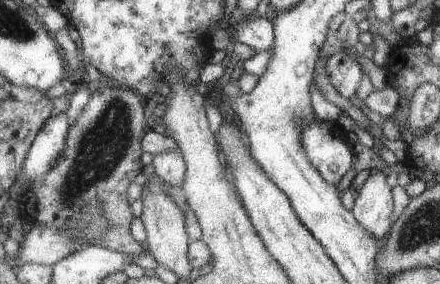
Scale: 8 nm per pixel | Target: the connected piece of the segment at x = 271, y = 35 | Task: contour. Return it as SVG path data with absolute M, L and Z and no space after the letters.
M268 16L257 18L245 17L236 27L238 43L248 44L257 53L261 50L271 50L275 44L274 22Z

